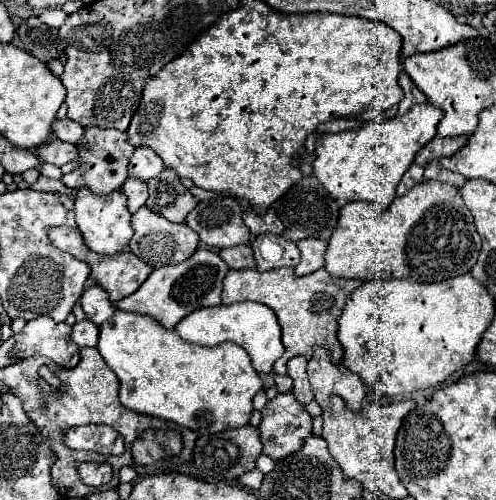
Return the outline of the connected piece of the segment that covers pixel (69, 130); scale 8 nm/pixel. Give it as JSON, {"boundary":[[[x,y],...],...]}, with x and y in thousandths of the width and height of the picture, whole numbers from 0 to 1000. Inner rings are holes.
{"boundary":[[[113,240],[109,248],[109,268],[129,280],[129,284],[141,284],[141,288],[157,288],[169,272],[169,256],[145,240]]]}

